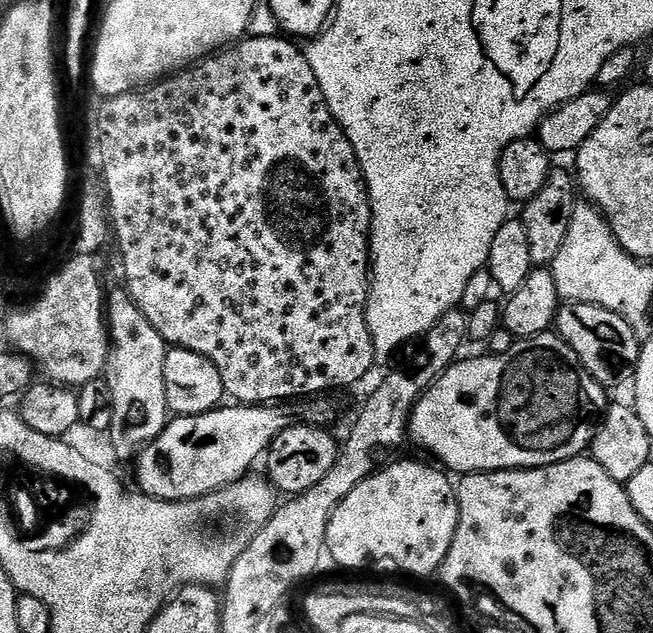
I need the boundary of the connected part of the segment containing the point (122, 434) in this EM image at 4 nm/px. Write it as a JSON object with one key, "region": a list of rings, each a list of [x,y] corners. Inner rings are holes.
{"region":[[[127,291],[107,293],[106,319],[110,337],[106,379],[110,386],[110,398],[114,398],[111,445],[117,450],[118,461],[132,462],[147,444],[162,434],[170,419],[166,402],[166,378],[162,374],[170,346],[162,334],[150,326],[146,314],[138,310]]]}

